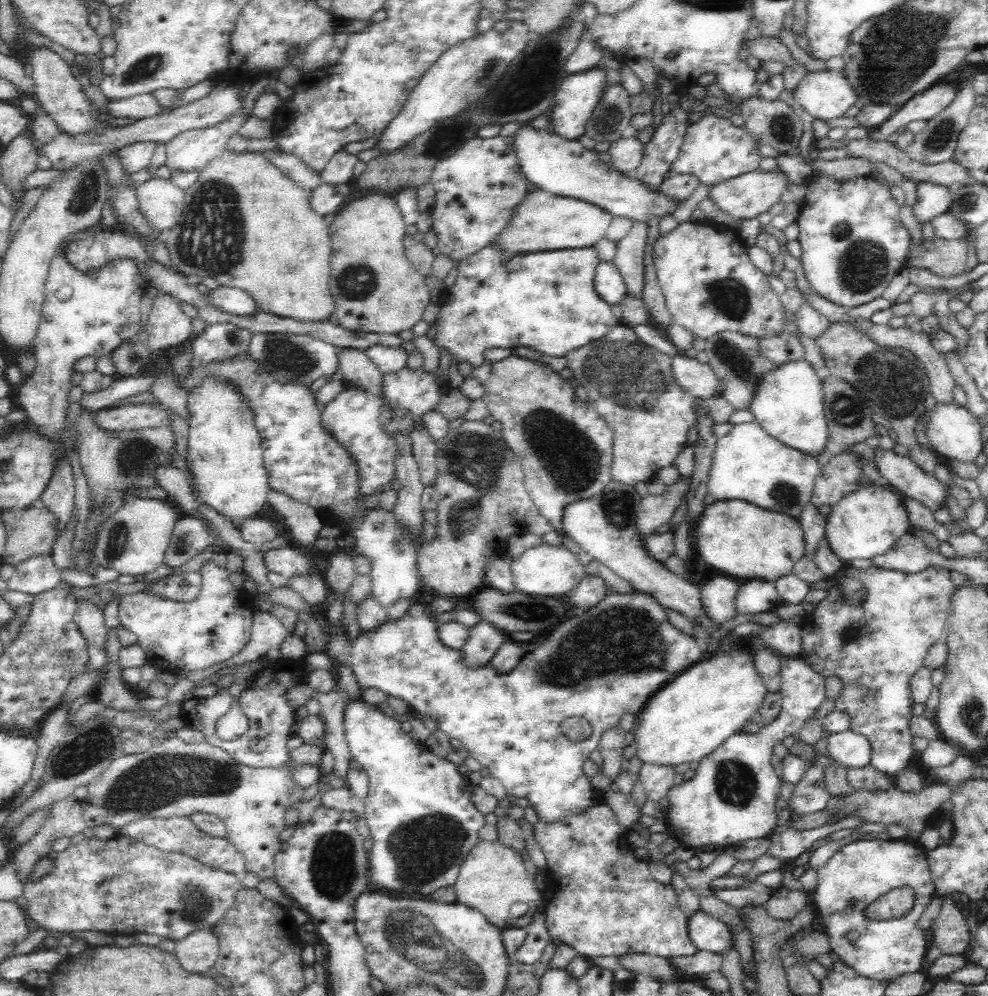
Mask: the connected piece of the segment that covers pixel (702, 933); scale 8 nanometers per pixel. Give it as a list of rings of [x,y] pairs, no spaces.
[[[698,909],[688,916],[688,936],[697,950],[724,954],[732,946],[732,935],[725,922]]]

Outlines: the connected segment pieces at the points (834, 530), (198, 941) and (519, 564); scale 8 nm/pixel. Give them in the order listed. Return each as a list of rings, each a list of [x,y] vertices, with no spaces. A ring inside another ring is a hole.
[[[875,484],[858,487],[854,492],[849,492],[844,496],[838,504],[832,505],[831,508],[832,512],[826,518],[825,538],[829,550],[834,552],[835,557],[846,566],[849,566],[849,563],[854,560],[872,560],[876,556],[887,554],[896,546],[896,542],[912,529],[900,496],[894,490],[888,490]]]
[[[211,928],[195,929],[182,940],[175,941],[175,951],[184,970],[207,972],[219,955],[219,940]]]
[[[545,543],[526,550],[518,560],[512,562],[512,577],[514,577],[516,591],[528,595],[566,596],[578,586],[584,576],[587,576],[584,565],[578,562],[572,552],[565,547],[548,546]]]

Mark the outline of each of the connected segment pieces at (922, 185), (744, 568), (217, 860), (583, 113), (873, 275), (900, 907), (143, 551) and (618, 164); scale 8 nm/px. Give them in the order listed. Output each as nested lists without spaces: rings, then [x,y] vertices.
[[[927,181],[916,182],[916,186],[913,214],[919,222],[929,222],[939,214],[950,212],[953,197],[948,187]]]
[[[740,499],[715,500],[705,505],[691,537],[696,562],[706,562],[724,574],[740,576],[739,581],[763,579],[775,582],[792,574],[796,562],[805,554],[805,539],[799,520]]]
[[[170,816],[168,818],[144,817],[125,824],[118,829],[118,834],[141,840],[164,852],[181,852],[199,860],[202,864],[215,869],[222,869],[235,874],[239,879],[245,877],[245,860],[242,853],[227,839],[226,836],[210,836],[202,832],[190,817]]]
[[[608,57],[595,68],[577,74],[569,74],[568,77],[563,79],[563,82],[556,90],[554,107],[547,116],[552,132],[570,140],[578,139],[584,134],[592,112],[600,104],[605,88],[608,88],[607,72],[604,68],[606,64],[609,65]]]
[[[822,173],[818,174],[816,182],[811,178],[804,184],[807,192],[795,220],[799,226],[797,240],[801,242],[801,261],[811,290],[846,310],[876,298],[881,299],[892,278],[906,267],[911,245],[910,234],[900,221],[900,205],[887,184],[877,182],[870,176],[840,182]]]
[[[903,886],[879,896],[862,910],[866,919],[884,921],[904,916],[914,902],[914,891]]]
[[[129,498],[122,507],[104,523],[98,542],[95,560],[98,566],[111,568],[119,575],[138,576],[154,572],[163,564],[168,544],[176,522],[183,513],[166,500],[154,498]]]
[[[633,132],[623,135],[609,146],[608,152],[612,156],[612,164],[609,166],[624,175],[634,177],[636,168],[643,159],[644,147],[645,144]]]

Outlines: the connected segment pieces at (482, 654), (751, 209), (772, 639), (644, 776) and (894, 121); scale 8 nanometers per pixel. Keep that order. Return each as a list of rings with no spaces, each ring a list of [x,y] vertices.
[[[479,621],[469,628],[469,637],[462,648],[466,665],[472,668],[485,666],[509,639],[505,631],[486,621]]]
[[[756,170],[726,180],[726,182],[712,185],[709,198],[720,210],[728,212],[734,218],[743,221],[748,220],[748,218],[757,218],[759,214],[768,212],[774,204],[780,202],[780,198],[788,191],[790,185],[788,178],[780,170],[771,172]]]
[[[787,619],[777,621],[771,626],[764,626],[760,632],[764,644],[780,652],[783,657],[800,657],[802,652],[802,635],[799,624]]]
[[[644,763],[639,772],[640,782],[646,790],[647,799],[660,802],[666,798],[668,792],[674,786],[674,764],[650,764]]]
[[[935,84],[926,89],[910,98],[889,120],[871,128],[868,139],[887,140],[901,126],[916,120],[931,120],[948,108],[957,94],[957,89],[950,84]]]

